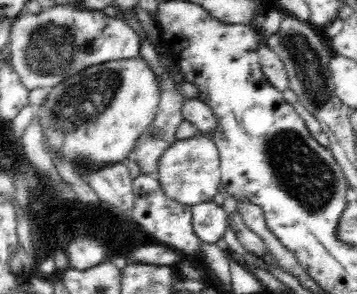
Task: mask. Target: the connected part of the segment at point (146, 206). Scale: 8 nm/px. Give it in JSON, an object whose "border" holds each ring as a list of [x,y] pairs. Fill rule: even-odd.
{"border":[[[140,175],[133,180],[134,206],[129,211],[133,220],[144,226],[154,242],[167,245],[181,254],[195,254],[201,248],[201,240],[196,236],[192,224],[191,205],[176,202],[166,196],[160,181],[153,175]]]}

